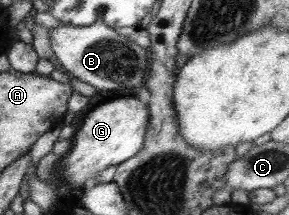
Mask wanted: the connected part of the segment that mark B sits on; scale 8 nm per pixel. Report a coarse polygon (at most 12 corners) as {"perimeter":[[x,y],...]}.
{"perimeter":[[101,21],[48,31],[96,92],[141,87],[149,52]]}

